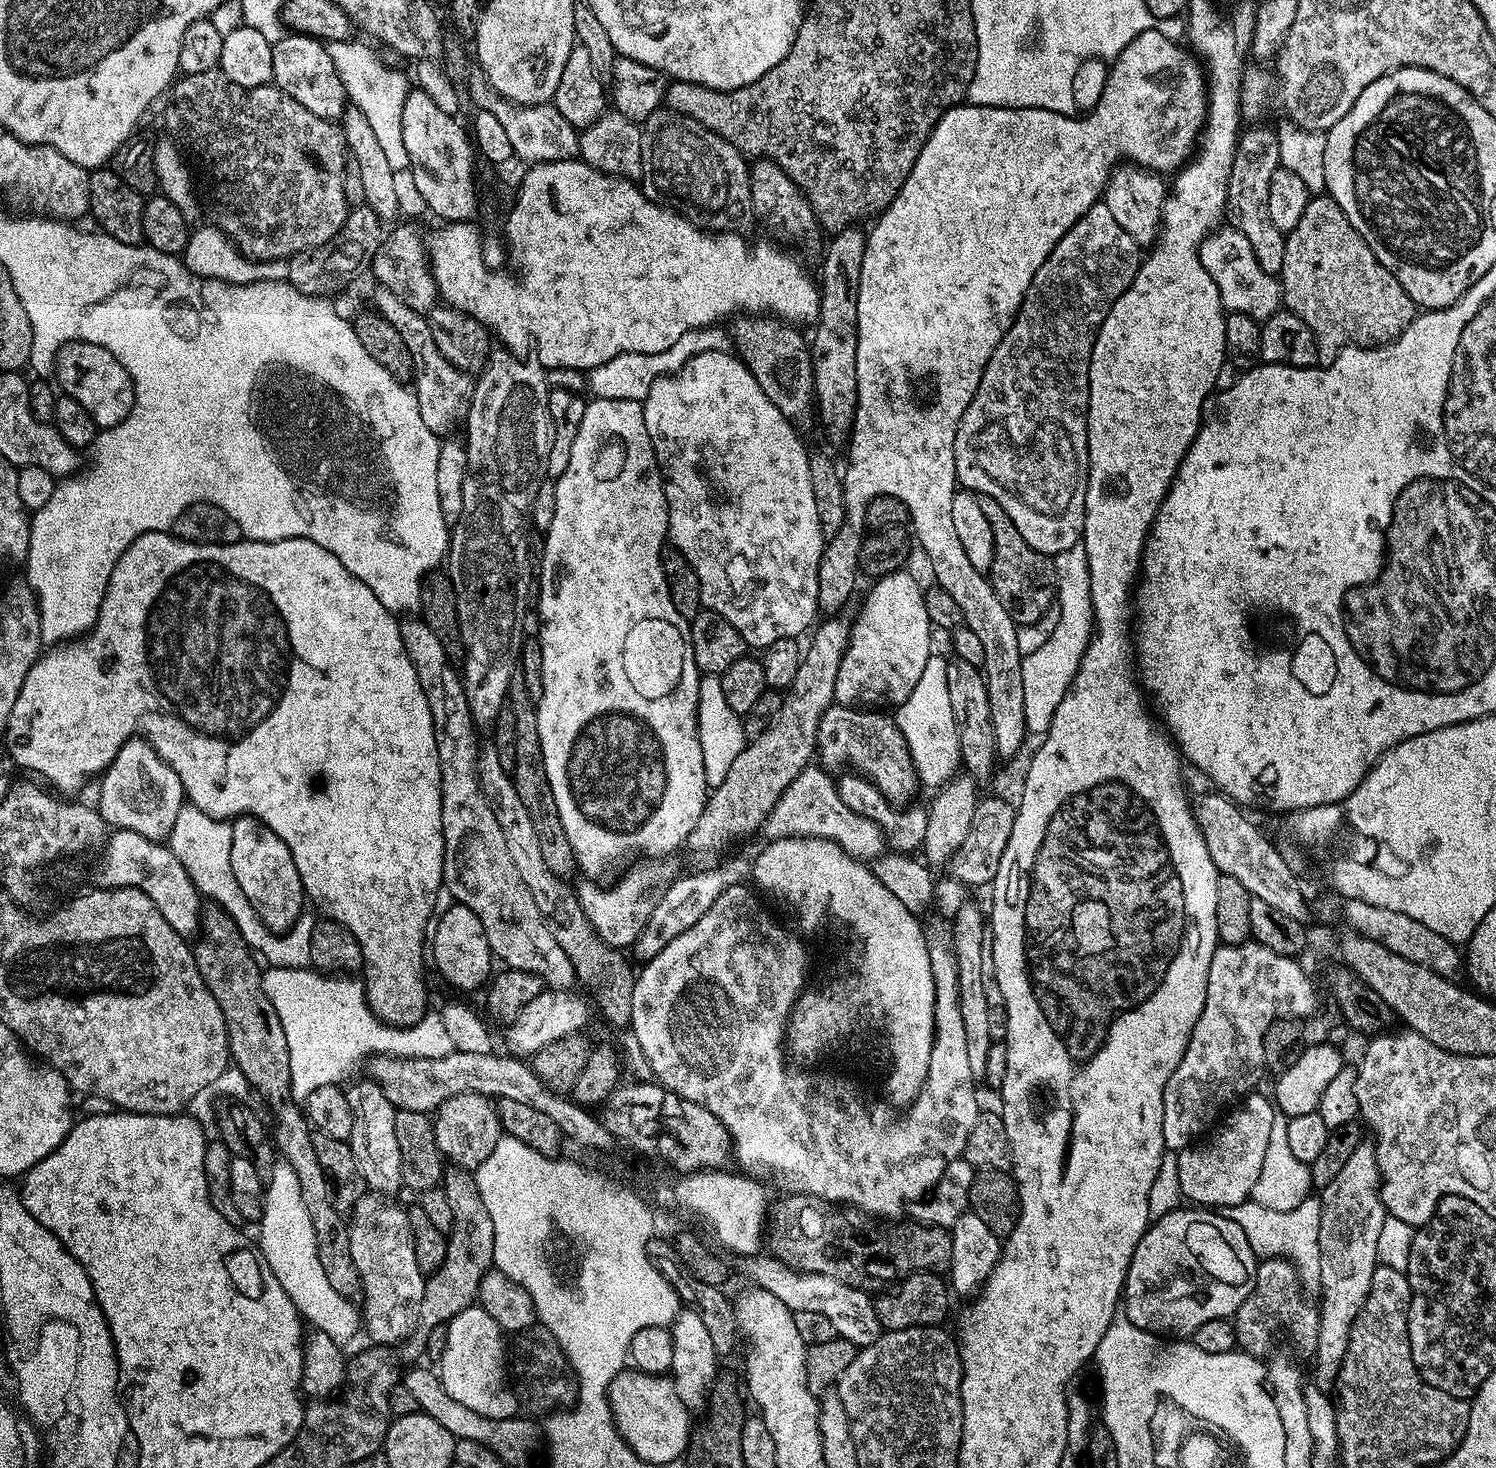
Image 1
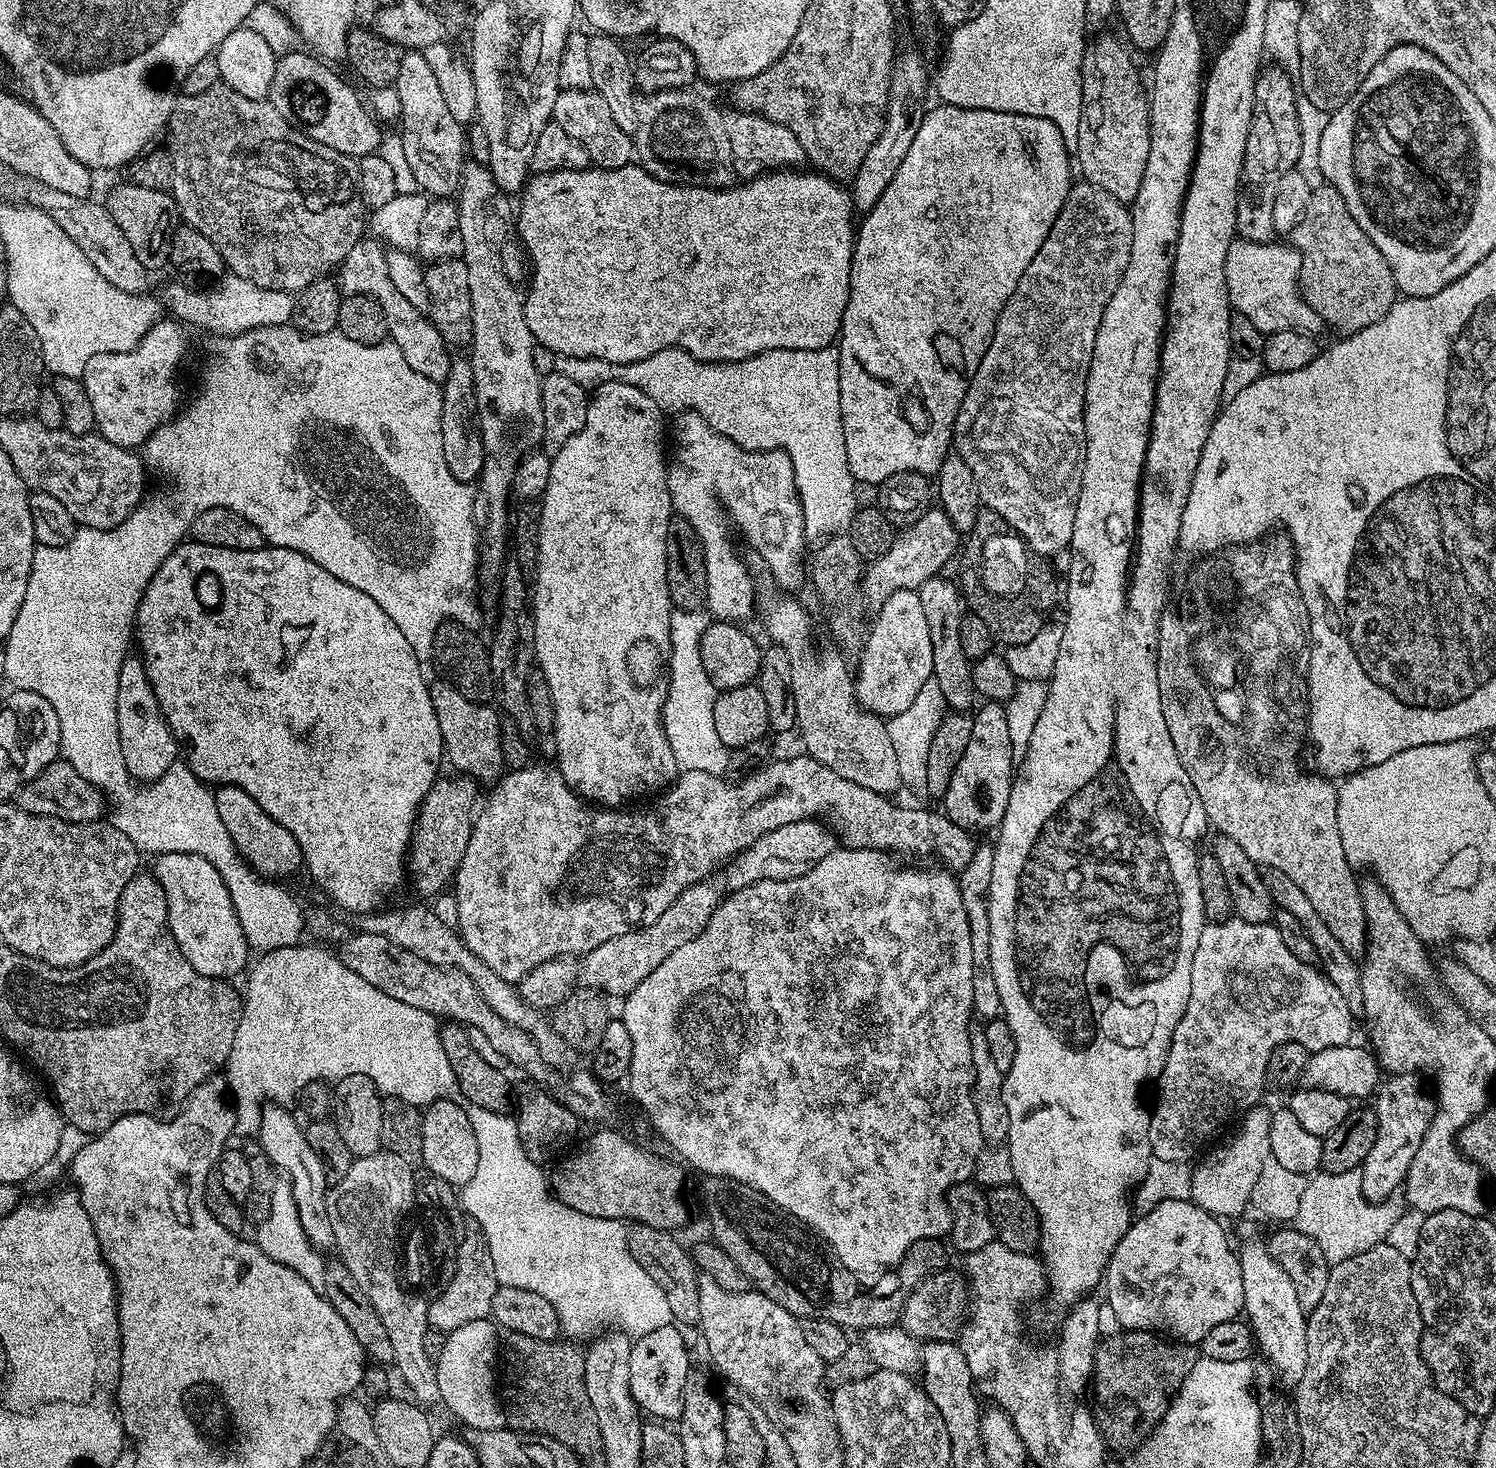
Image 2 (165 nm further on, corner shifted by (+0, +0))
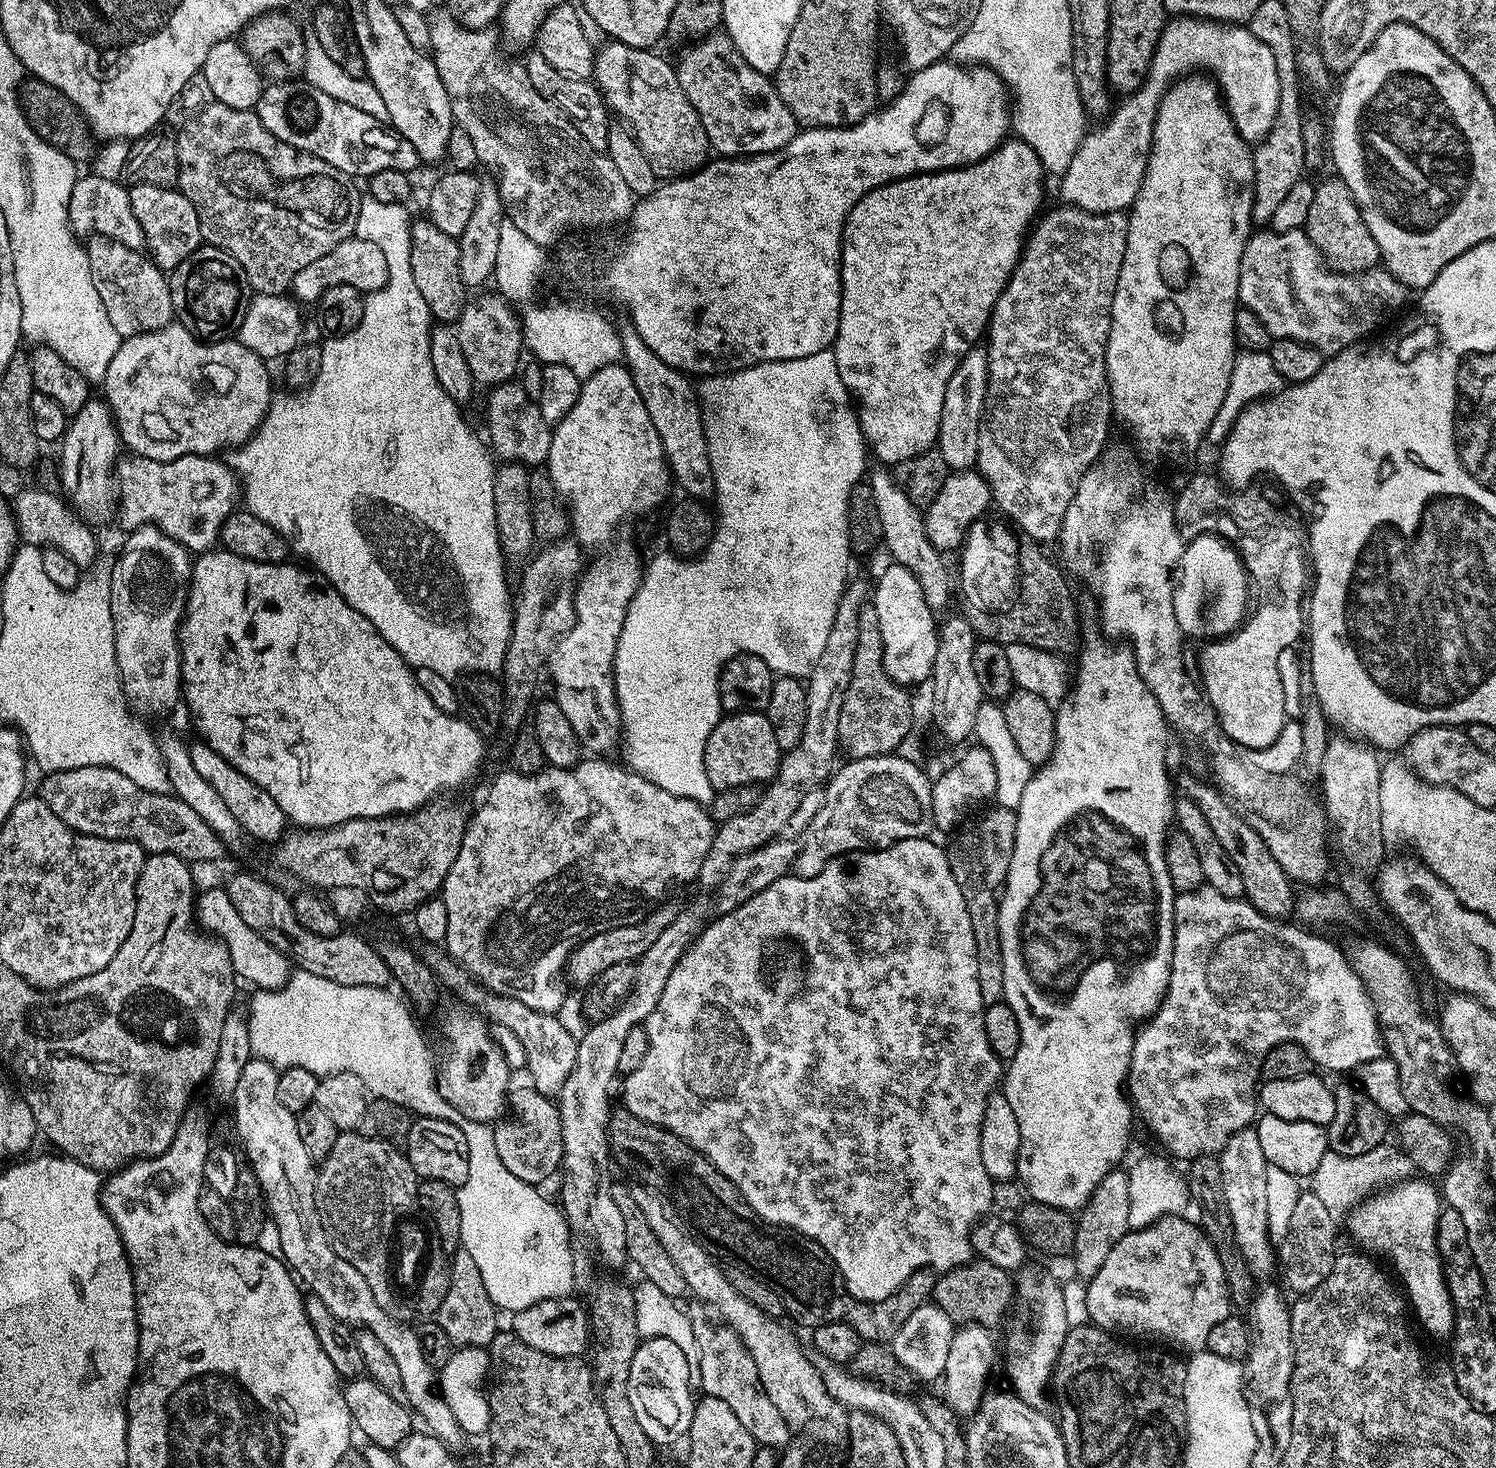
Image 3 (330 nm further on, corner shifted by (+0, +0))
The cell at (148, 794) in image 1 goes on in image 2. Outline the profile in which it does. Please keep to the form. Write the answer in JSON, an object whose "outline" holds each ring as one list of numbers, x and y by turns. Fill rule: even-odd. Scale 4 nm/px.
{"outline":[[125,655,118,674,118,738,122,742,122,758,129,777,136,782,160,780,178,760,178,745,154,694,152,684,139,655],[133,655,133,656,132,656],[177,752,177,756,176,756]]}

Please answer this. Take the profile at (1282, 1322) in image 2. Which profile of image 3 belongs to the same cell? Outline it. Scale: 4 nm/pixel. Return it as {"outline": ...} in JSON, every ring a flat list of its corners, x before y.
{"outline":[[1249,1126,1234,1134,1218,1153,1222,1172,1223,1193,1229,1206,1238,1250,1248,1263,1249,1270,1256,1278,1268,1278,1278,1268,1278,1252,1266,1226,1266,1166,1268,1160,1262,1154,1255,1127]]}

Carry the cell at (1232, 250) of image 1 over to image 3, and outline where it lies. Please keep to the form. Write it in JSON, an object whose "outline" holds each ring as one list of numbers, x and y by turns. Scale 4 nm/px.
{"outline":[[1271,230,1253,231,1246,242,1246,246,1242,250,1242,266,1238,274,1238,294,1240,295,1239,303,1243,305,1243,307,1254,310,1254,314,1258,314,1258,318,1262,318,1262,323,1266,325,1266,330,1270,330,1270,334,1273,338,1278,340,1306,342,1310,346,1314,346,1319,352,1325,354,1338,353,1344,348,1351,346,1351,344,1361,343,1365,338,1379,333,1381,331,1379,328,1403,306,1404,299,1410,296,1409,289,1405,288,1402,282,1398,282,1393,278,1392,275,1388,273,1388,269,1383,266,1367,268,1366,271,1362,273,1336,272,1325,264,1324,257,1321,256,1320,251,1316,249,1314,242,1310,242,1308,233,1303,230,1297,230,1295,232,1273,232]]}

